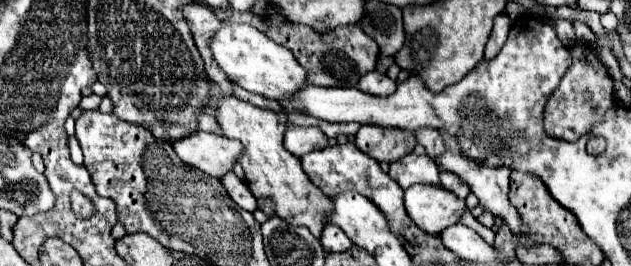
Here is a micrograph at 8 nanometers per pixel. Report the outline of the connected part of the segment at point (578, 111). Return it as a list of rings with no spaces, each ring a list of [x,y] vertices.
[[[577,44],[569,48],[569,52],[573,64],[563,76],[559,84],[561,88],[557,88],[545,104],[545,132],[549,132],[549,136],[553,138],[575,142],[581,136],[589,134],[595,122],[603,120],[603,114],[615,106],[615,98],[613,98],[613,80],[607,74],[603,62],[597,58],[595,50],[585,44]]]

